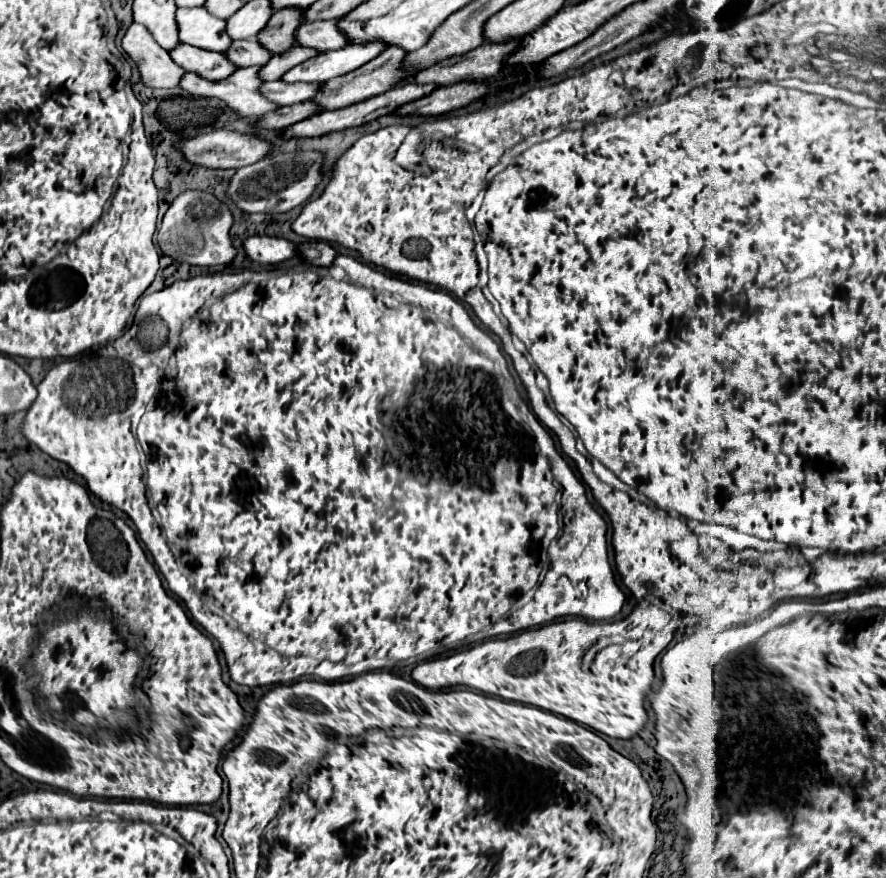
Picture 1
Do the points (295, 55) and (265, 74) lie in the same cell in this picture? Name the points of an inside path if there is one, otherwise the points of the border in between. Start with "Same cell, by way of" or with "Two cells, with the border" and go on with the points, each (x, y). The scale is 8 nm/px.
Same cell, by way of (280, 67)

